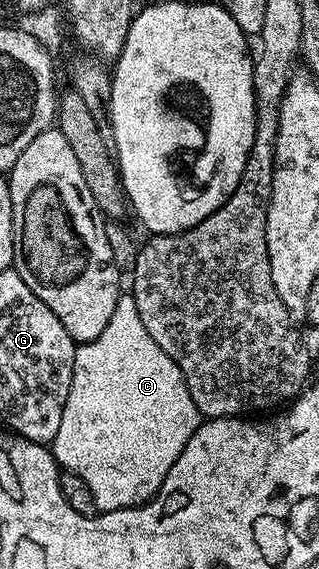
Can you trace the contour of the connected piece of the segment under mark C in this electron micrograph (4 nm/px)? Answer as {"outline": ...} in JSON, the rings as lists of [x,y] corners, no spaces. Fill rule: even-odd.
{"outline":[[[119,296],[116,311],[112,311],[112,319],[108,319],[108,327],[104,327],[104,331],[100,331],[100,335],[96,339],[81,342],[75,348],[72,387],[68,391],[68,399],[64,403],[64,415],[60,415],[60,431],[56,431],[52,442],[55,461],[63,470],[80,475],[80,479],[84,479],[84,483],[88,483],[88,491],[92,491],[92,499],[96,499],[96,507],[99,511],[128,509],[135,505],[145,505],[150,498],[157,495],[160,483],[164,483],[172,463],[176,463],[176,459],[180,459],[180,451],[184,451],[188,439],[198,430],[199,424],[200,414],[196,403],[192,403],[192,395],[188,395],[188,387],[180,367],[176,367],[174,360],[168,355],[164,355],[164,351],[160,351],[156,339],[152,339],[148,335],[144,323],[140,323],[140,315],[136,311],[133,296]]]}

